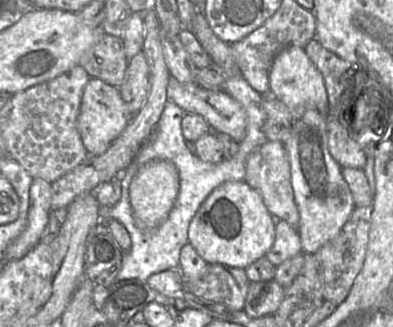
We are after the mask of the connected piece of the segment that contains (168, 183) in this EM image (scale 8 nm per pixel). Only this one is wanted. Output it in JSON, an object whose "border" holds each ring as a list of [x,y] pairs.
{"border":[[[152,160],[139,167],[129,185],[129,200],[136,224],[141,229],[153,229],[168,217],[180,188],[179,173],[169,160]]]}

